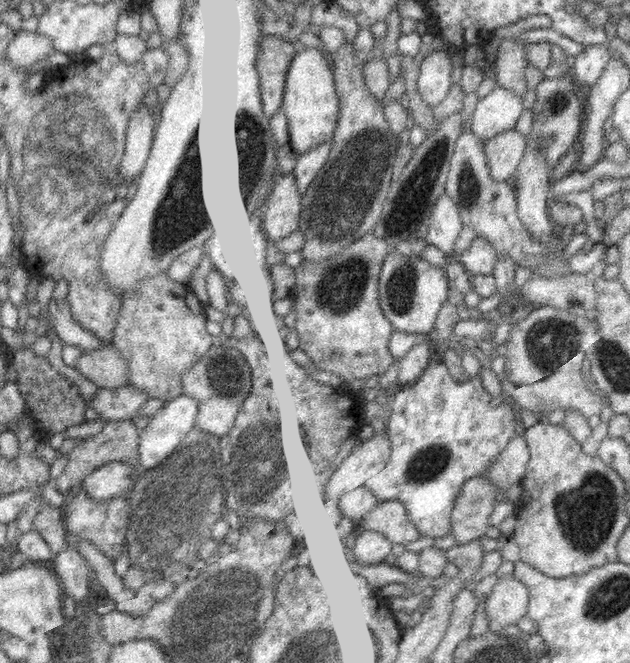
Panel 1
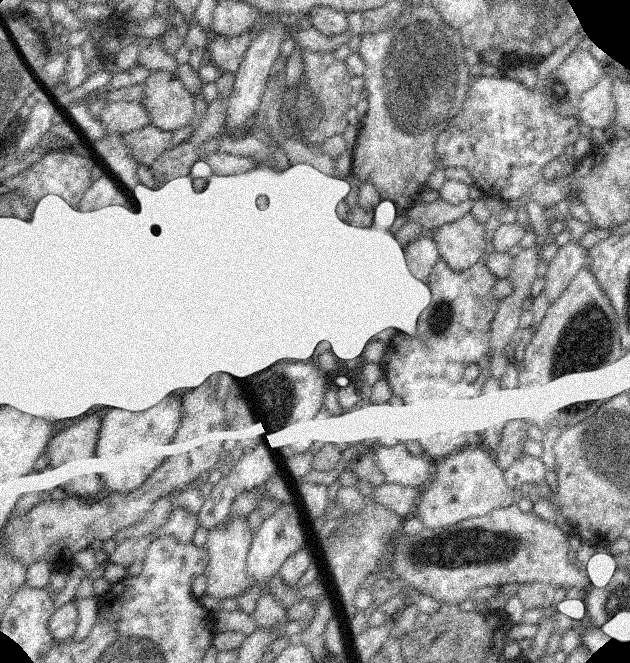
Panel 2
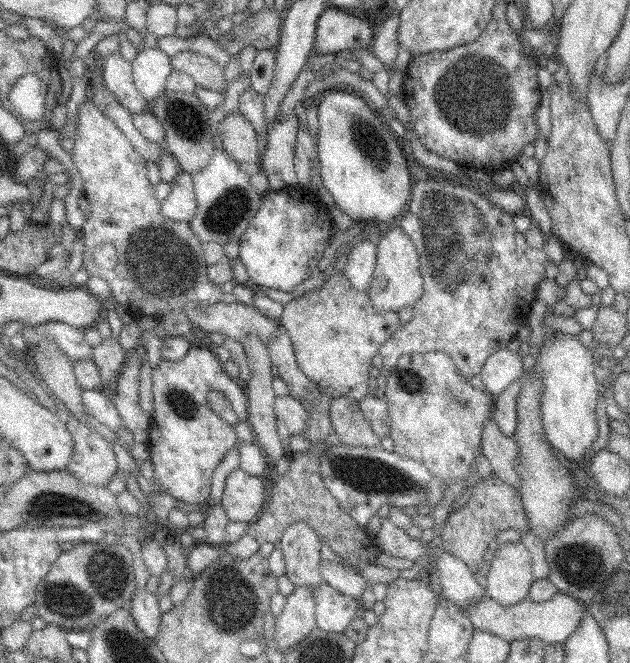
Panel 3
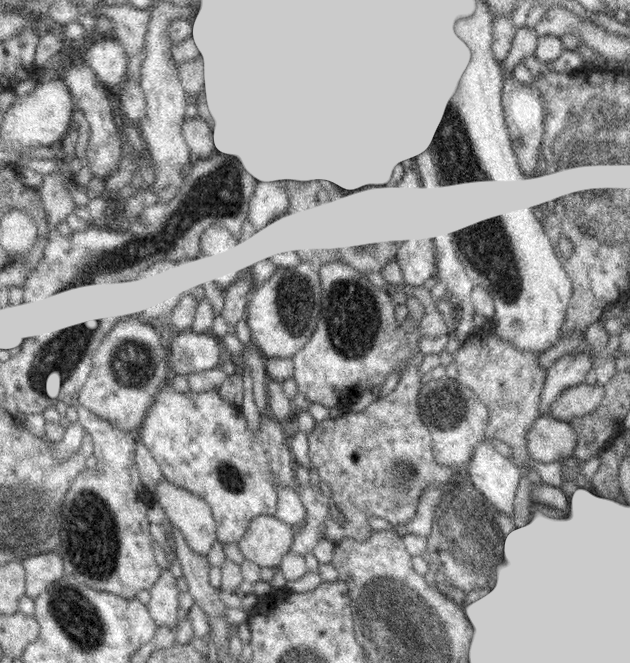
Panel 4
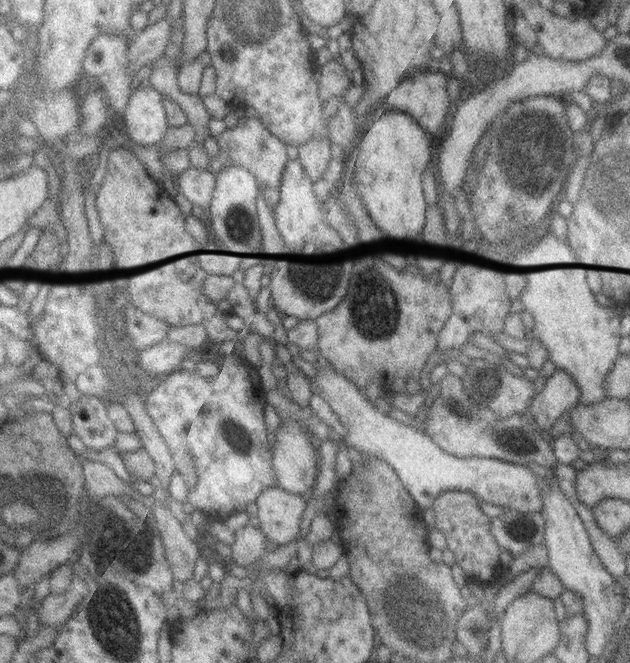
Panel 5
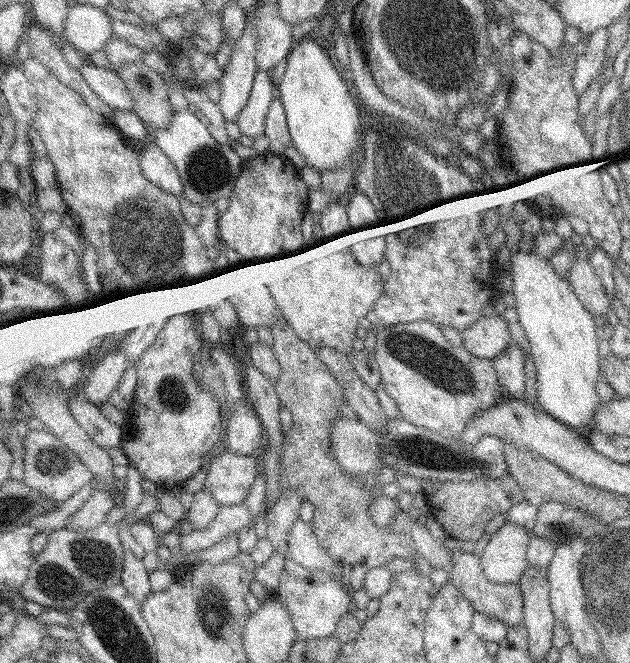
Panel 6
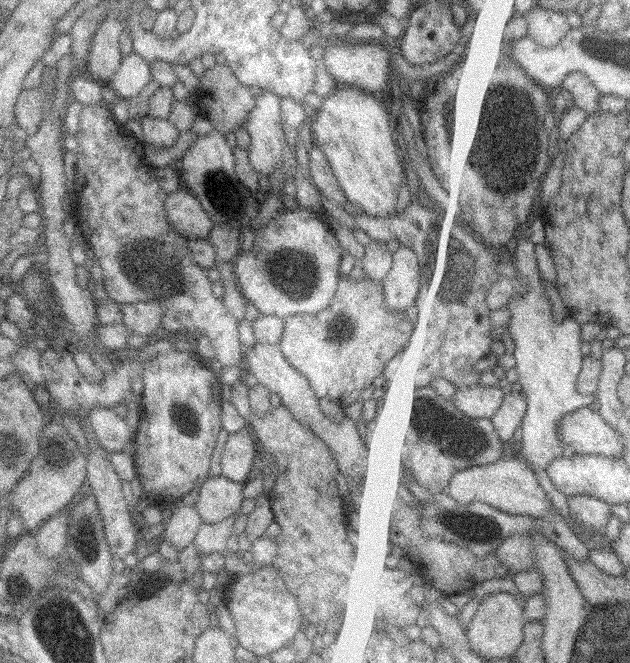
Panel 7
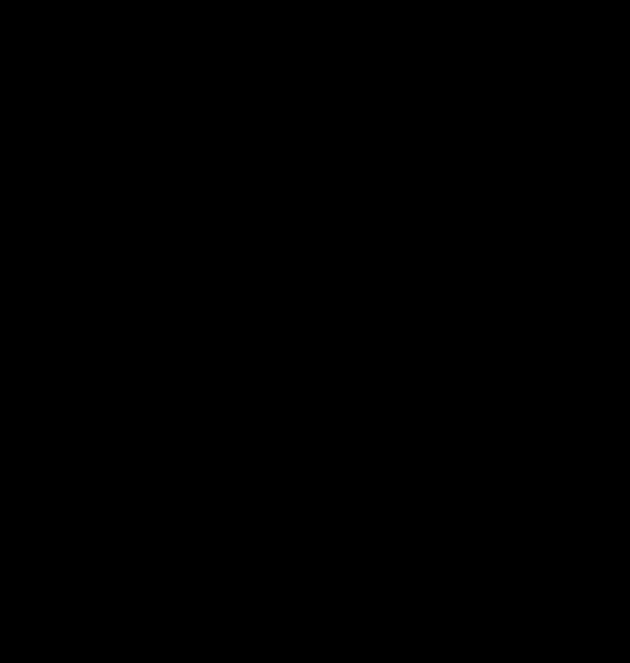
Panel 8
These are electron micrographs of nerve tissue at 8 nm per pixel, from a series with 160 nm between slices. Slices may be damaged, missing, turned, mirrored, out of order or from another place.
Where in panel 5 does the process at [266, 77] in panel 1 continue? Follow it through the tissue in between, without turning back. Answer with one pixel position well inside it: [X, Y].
[426, 99]

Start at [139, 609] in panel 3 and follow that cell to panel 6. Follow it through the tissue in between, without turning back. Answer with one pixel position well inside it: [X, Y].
[137, 579]

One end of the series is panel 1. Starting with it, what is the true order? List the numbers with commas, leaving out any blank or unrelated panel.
1, 4, 2, 5, 7, 6, 3

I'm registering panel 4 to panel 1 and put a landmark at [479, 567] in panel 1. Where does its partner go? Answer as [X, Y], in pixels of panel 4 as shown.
[189, 584]

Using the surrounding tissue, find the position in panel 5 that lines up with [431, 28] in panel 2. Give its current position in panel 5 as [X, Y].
[443, 658]

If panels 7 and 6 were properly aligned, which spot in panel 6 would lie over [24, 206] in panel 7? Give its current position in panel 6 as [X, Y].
[13, 186]

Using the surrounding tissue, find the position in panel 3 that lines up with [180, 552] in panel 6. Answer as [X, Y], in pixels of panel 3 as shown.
[195, 563]

